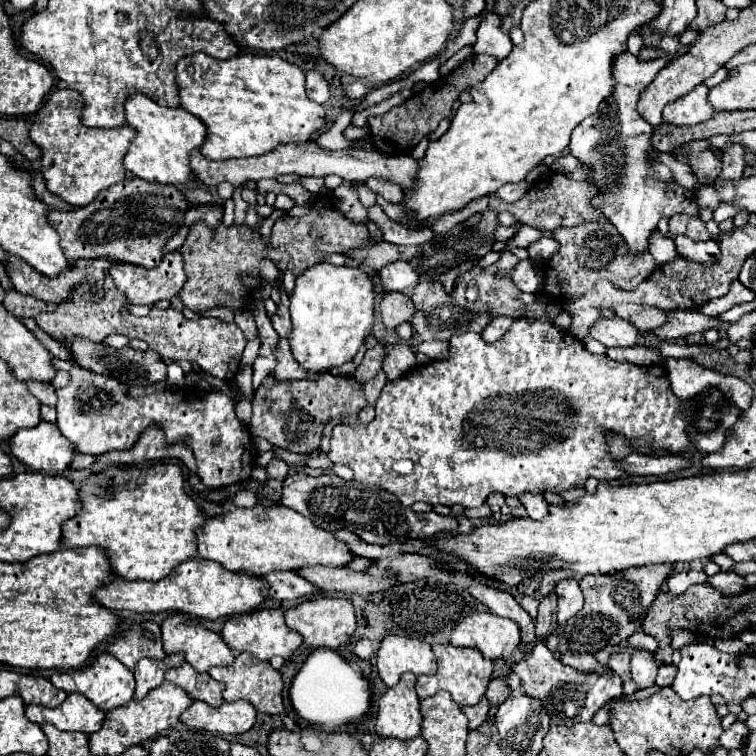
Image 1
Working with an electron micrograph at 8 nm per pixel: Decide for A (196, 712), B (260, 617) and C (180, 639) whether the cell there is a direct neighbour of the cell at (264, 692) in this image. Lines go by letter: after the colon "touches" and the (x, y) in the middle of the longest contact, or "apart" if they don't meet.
A: touches (243, 700)
B: touches (253, 656)
C: touches (223, 665)

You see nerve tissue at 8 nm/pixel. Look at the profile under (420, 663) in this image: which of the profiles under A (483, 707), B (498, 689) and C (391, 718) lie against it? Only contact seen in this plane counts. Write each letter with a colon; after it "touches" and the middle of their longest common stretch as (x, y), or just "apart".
A: apart
B: apart
C: touches (400, 676)

